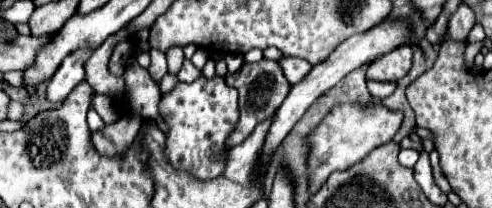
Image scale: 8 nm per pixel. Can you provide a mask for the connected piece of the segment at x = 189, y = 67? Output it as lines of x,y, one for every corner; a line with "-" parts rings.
185,59
181,71
177,73
177,79
179,79
179,81
193,81
193,79
197,79
199,73
201,73
201,71
195,69
195,65
193,65
189,59

